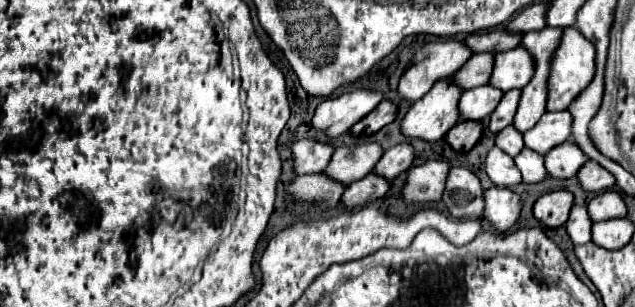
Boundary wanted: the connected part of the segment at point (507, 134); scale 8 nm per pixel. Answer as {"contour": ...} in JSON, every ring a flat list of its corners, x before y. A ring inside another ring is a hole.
{"contour":[[507,126,507,128,503,128,499,134,497,134,497,146,501,148,501,150,505,150,509,156,517,156,523,148,525,148,525,144,523,144,523,134,519,134,519,130,515,128,515,126]]}

